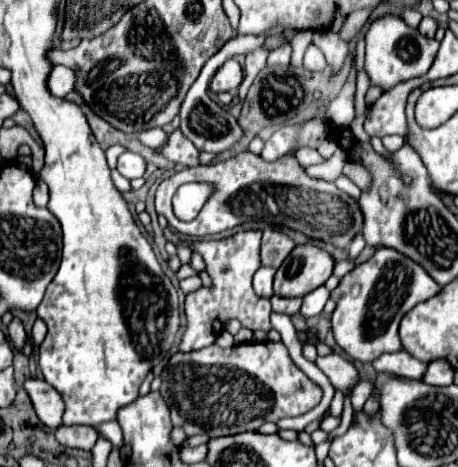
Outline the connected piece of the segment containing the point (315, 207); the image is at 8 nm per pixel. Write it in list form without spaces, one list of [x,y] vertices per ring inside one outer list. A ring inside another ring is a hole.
[[[243,151],[213,165],[197,165],[179,171],[161,181],[155,193],[155,207],[159,215],[165,215],[171,227],[191,237],[221,233],[247,221],[265,221],[275,227],[289,227],[311,239],[331,243],[337,249],[347,249],[353,237],[363,229],[363,213],[359,203],[345,191],[337,189],[331,181],[309,177],[295,155],[283,155],[277,161],[265,161],[261,155]],[[187,181],[211,181],[215,183],[217,191],[193,221],[183,223],[171,209],[171,197],[175,189]]]

